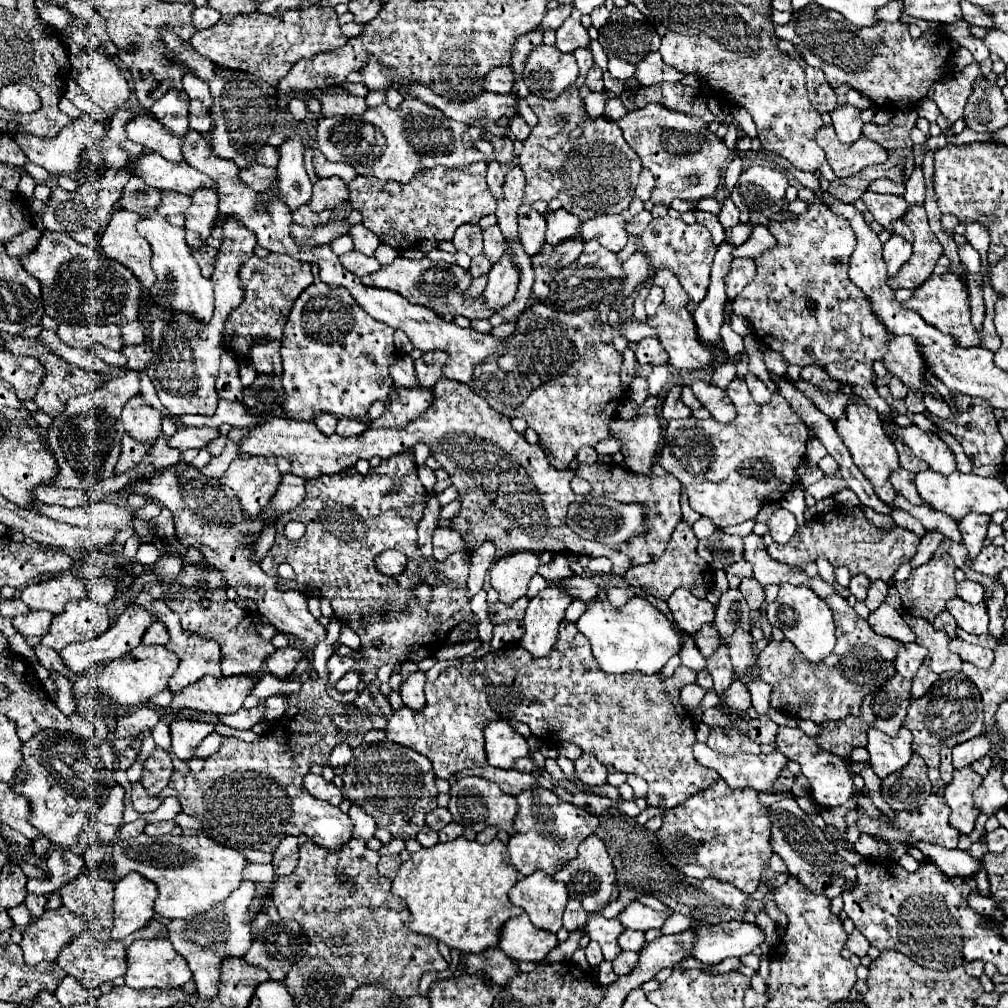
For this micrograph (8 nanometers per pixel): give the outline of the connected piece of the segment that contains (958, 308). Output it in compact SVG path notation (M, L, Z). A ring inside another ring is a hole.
M945 272L941 276L931 274L919 288L915 288L913 296L907 302L903 302L903 308L915 310L927 324L953 336L957 346L979 346L981 344L981 334L975 332L975 328L971 326L969 294L965 290L965 284L959 276L955 276L951 272Z

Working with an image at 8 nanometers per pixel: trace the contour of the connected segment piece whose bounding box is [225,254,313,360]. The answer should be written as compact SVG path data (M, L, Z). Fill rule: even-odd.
M269 254L267 258L251 256L241 268L241 284L245 286L245 298L225 320L225 346L235 352L237 360L249 358L253 342L279 340L283 326L291 312L291 304L313 282L311 264L295 260L285 254ZM233 332L247 332L247 336L233 336Z

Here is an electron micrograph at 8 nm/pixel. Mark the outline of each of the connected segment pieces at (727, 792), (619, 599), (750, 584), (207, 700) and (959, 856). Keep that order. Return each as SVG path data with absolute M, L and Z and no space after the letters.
M723 778L713 786L701 788L687 802L663 812L663 826L655 832L661 854L681 872L691 872L693 878L717 878L731 882L739 890L753 894L769 868L771 820L769 808L759 802L757 792L749 788L731 788Z
M609 588L607 590L607 600L613 604L613 606L623 606L627 604L631 598L637 596L637 590L635 588Z
M745 578L745 580L741 582L739 590L741 590L741 594L745 596L745 600L747 600L747 604L749 604L751 610L759 610L759 608L763 606L765 594L763 594L763 586L761 586L757 580Z
M205 674L199 682L177 692L171 708L191 708L209 714L233 714L243 706L243 700L251 694L259 676L261 674L217 678L213 674Z
M925 840L913 842L909 846L919 848L929 862L933 862L935 866L939 866L951 878L969 878L981 866L981 860L973 858L969 852L963 852L959 848L947 850L947 848L939 846L939 844L929 844Z

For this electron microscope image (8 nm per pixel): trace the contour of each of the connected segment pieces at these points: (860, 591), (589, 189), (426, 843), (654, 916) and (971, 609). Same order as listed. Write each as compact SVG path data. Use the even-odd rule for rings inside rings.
M857 574L857 576L853 576L853 578L851 578L849 590L851 590L851 594L853 594L859 602L863 602L863 600L865 600L867 584L869 584L869 580L867 580L867 576L863 576L863 574Z
M575 86L567 88L559 100L543 100L535 94L529 94L525 100L537 114L539 124L523 142L523 152L519 156L519 166L527 176L523 204L531 204L535 200L549 202L557 198L567 212L579 216L581 220L603 214L621 214L627 210L635 196L643 166L639 156L623 140L619 126L603 116L591 120L581 108L583 104ZM557 118L565 118L565 122ZM579 124L585 132L581 138L571 140L569 132Z
M427 826L419 832L417 840L419 840L419 844L421 844L423 848L431 848L431 846L435 846L435 844L439 842L439 840L437 840L437 832L433 832L433 830L427 828Z
M633 900L621 914L619 914L619 922L625 928L635 928L635 930L649 930L649 928L661 928L663 922L667 920L667 914L663 912L655 912L643 904L639 904L637 900Z
M949 600L945 610L955 618L957 626L963 628L969 634L981 636L987 634L987 626L989 626L989 616L987 616L987 608L985 602L981 604L969 604L965 600Z

